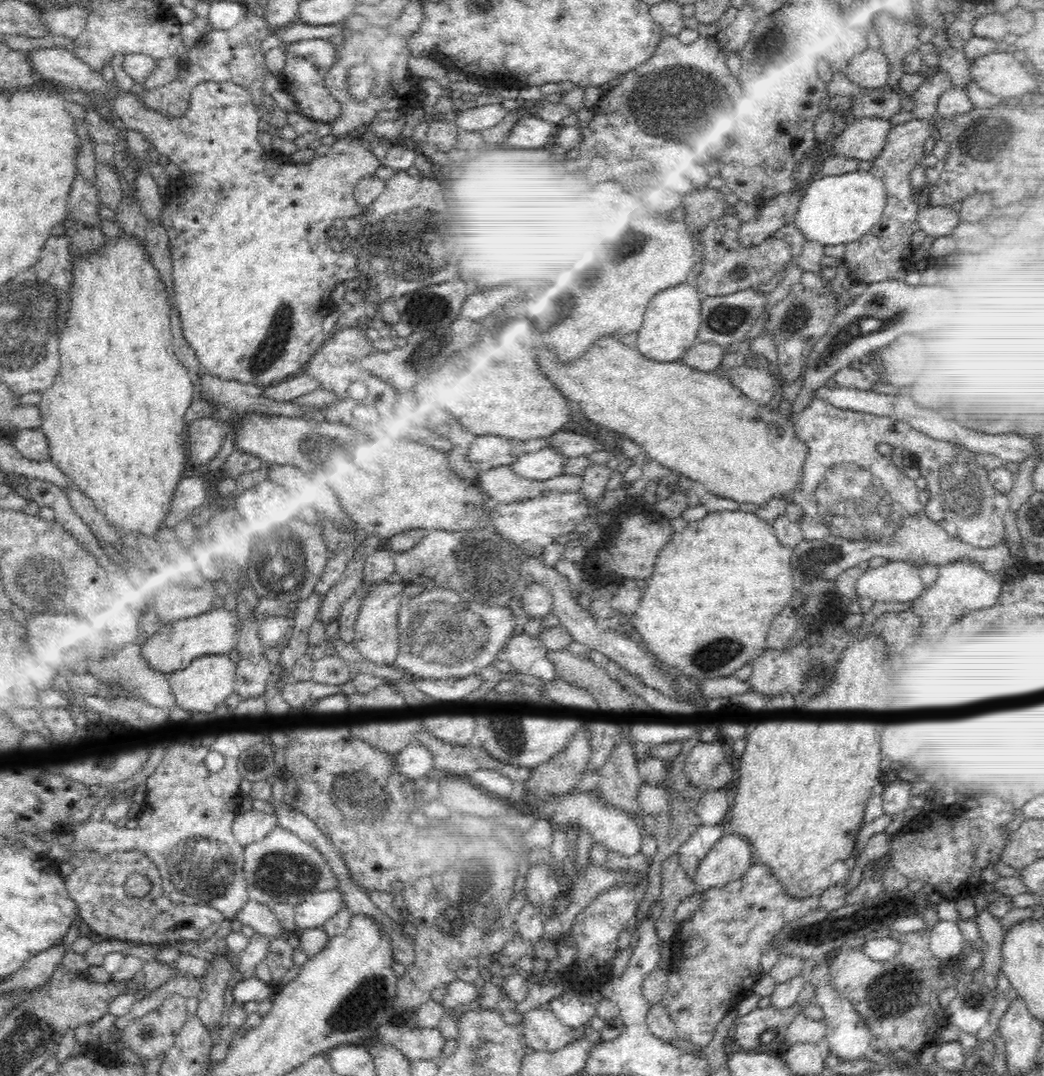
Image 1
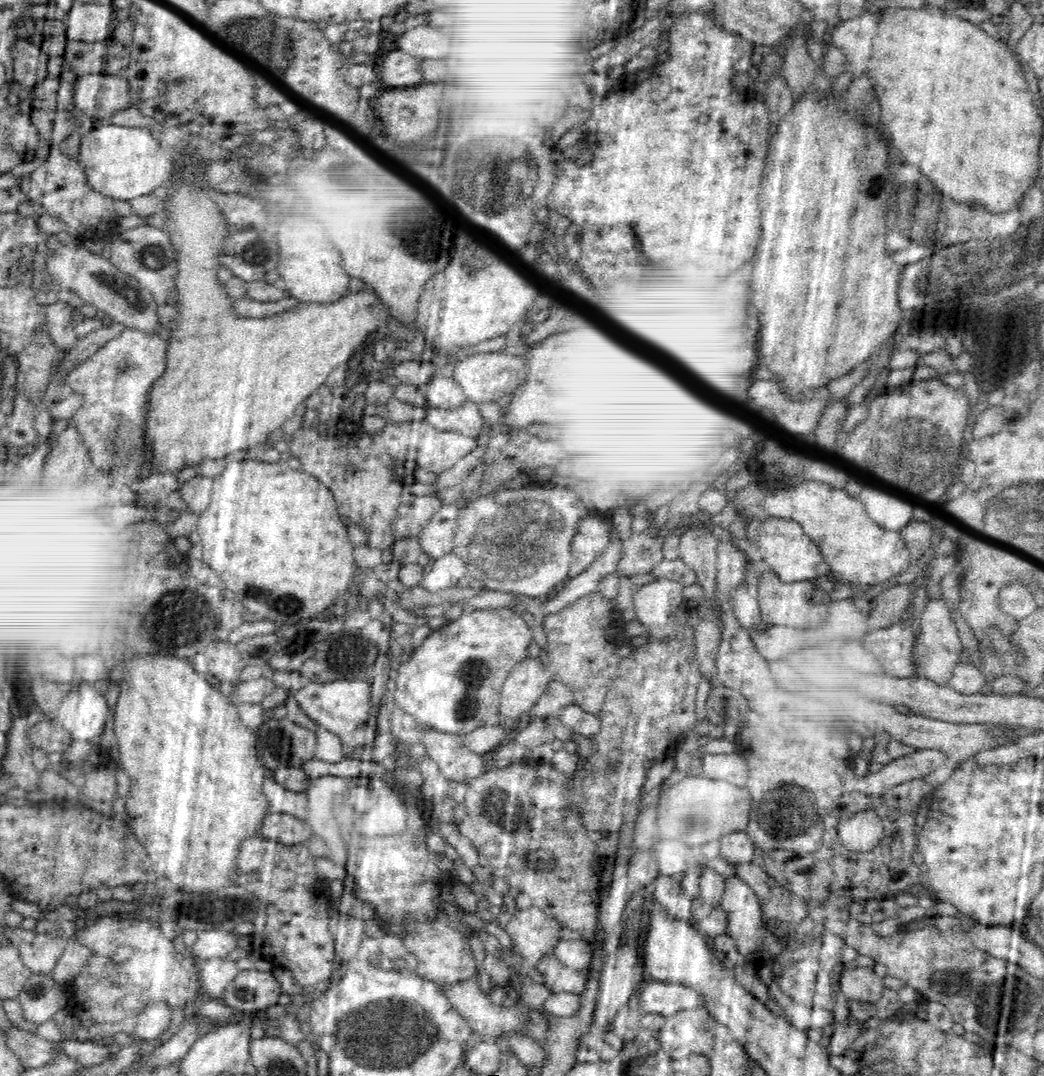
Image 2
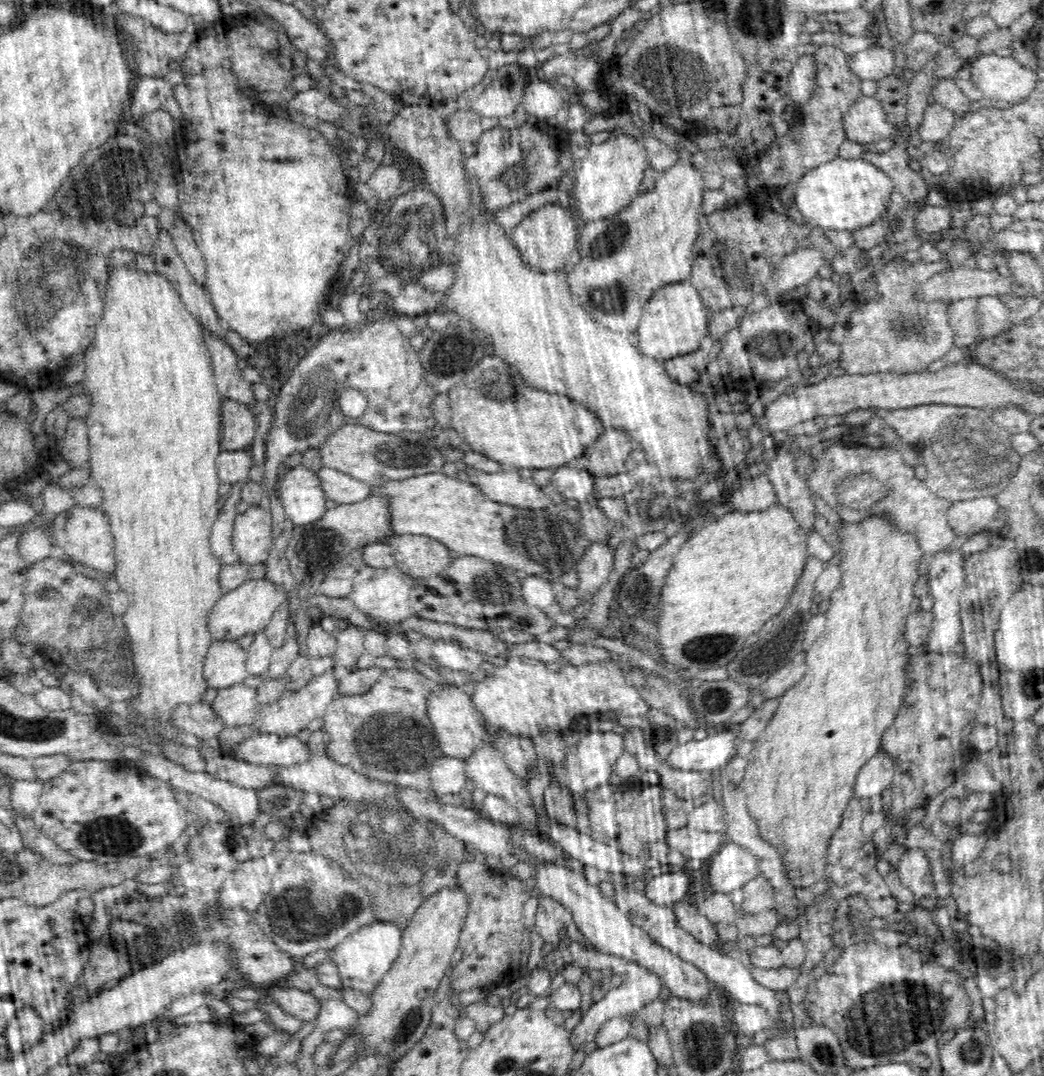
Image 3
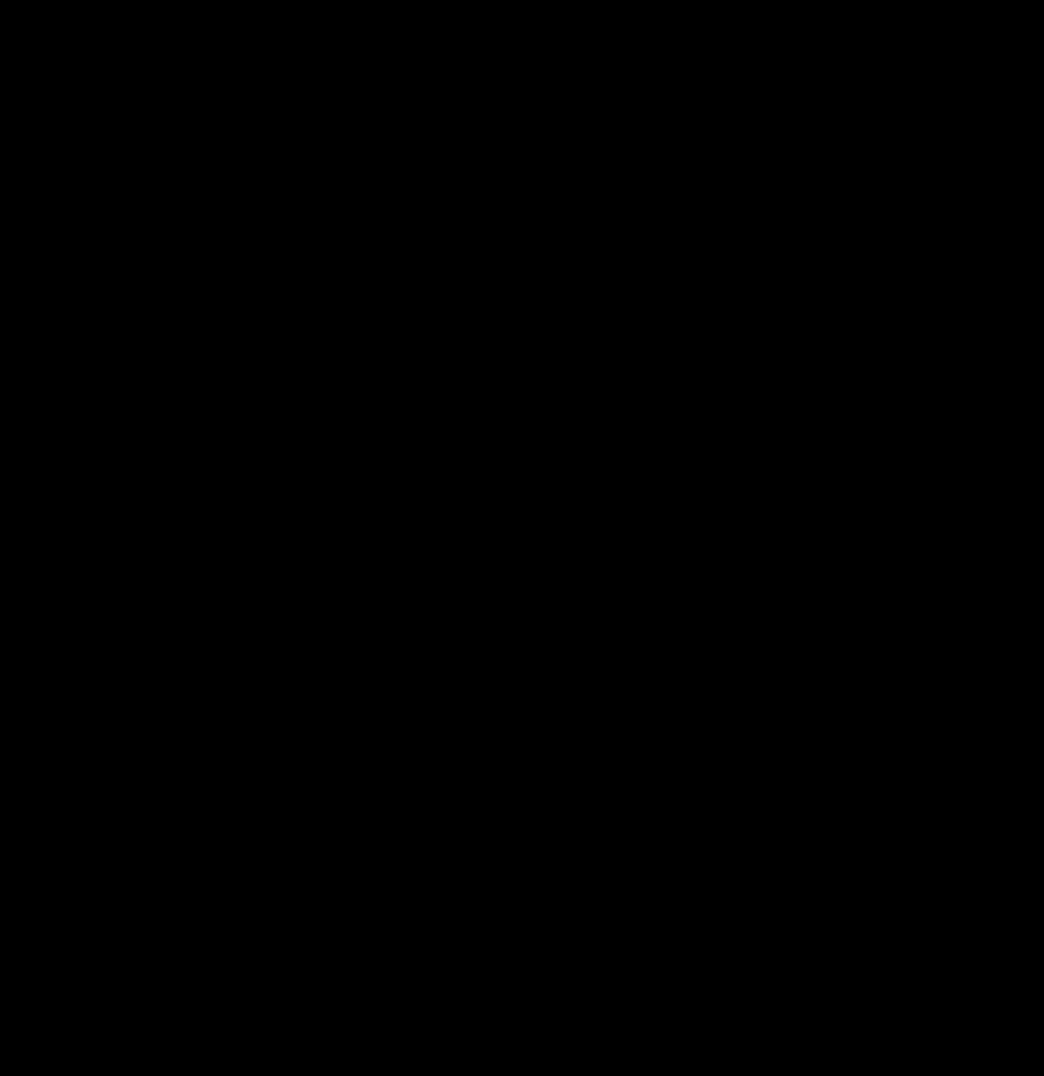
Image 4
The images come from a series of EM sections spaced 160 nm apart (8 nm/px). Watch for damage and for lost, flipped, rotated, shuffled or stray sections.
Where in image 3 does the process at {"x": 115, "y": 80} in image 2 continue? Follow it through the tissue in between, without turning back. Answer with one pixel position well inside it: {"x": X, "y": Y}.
{"x": 867, "y": 122}

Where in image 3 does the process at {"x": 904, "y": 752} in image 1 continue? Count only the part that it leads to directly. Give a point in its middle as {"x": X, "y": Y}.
{"x": 876, "y": 777}

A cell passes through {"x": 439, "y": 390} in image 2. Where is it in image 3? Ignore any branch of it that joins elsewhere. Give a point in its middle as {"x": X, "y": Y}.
{"x": 574, "y": 484}

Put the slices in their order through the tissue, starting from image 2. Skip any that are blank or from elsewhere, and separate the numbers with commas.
2, 1, 3

